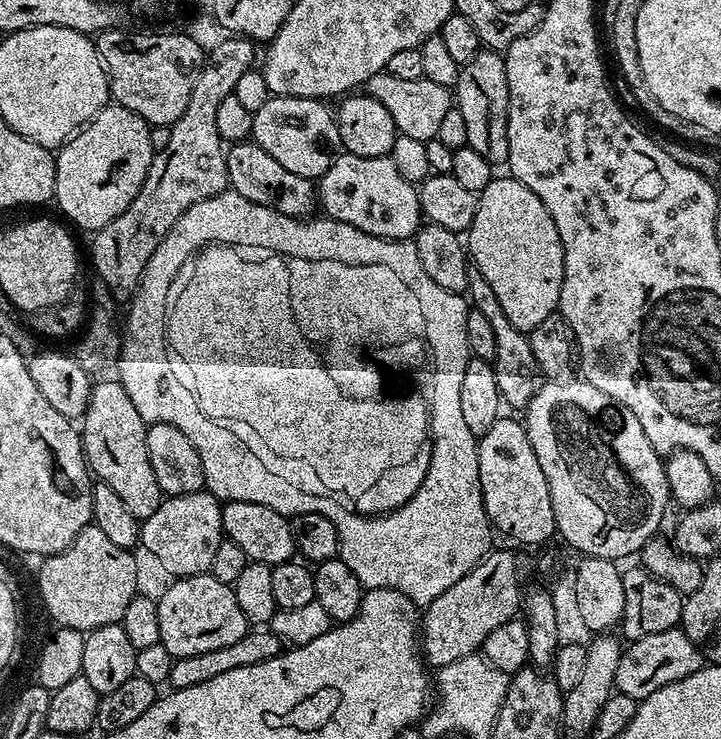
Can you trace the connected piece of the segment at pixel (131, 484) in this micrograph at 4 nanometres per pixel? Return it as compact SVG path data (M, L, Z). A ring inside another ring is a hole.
M119 379L104 380L93 383L88 409L82 417L82 443L84 458L88 462L91 475L99 483L110 486L122 503L130 509L134 518L143 522L158 510L162 493L158 478L150 467L150 453L146 450L148 425L142 414L138 414L130 394L121 386ZM84 424L84 428L83 428Z

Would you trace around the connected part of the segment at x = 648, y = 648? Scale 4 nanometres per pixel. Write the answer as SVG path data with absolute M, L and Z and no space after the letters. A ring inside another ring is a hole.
M683 627L662 630L662 634L646 634L631 641L621 651L615 691L621 696L629 696L639 702L654 694L654 690L668 688L670 682L678 682L694 674L699 668L705 667L705 664L704 656L698 650L698 646L690 642Z

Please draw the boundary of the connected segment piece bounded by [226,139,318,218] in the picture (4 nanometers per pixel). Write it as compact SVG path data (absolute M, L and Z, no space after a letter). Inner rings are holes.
M251 139L233 143L226 152L228 158L228 182L231 191L242 194L242 198L250 198L250 202L258 202L258 206L276 208L282 214L297 218L308 218L313 215L312 207L318 204L318 188L313 181L302 178L302 174L294 174L286 170L262 146Z

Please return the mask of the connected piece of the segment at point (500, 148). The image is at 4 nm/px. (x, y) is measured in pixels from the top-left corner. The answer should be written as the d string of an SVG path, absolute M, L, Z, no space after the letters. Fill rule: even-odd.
M481 50L474 54L474 58L470 58L470 62L460 65L458 82L454 89L454 106L466 122L467 147L478 150L478 154L482 154L486 162L494 166L503 165L508 159L508 83L501 53Z

